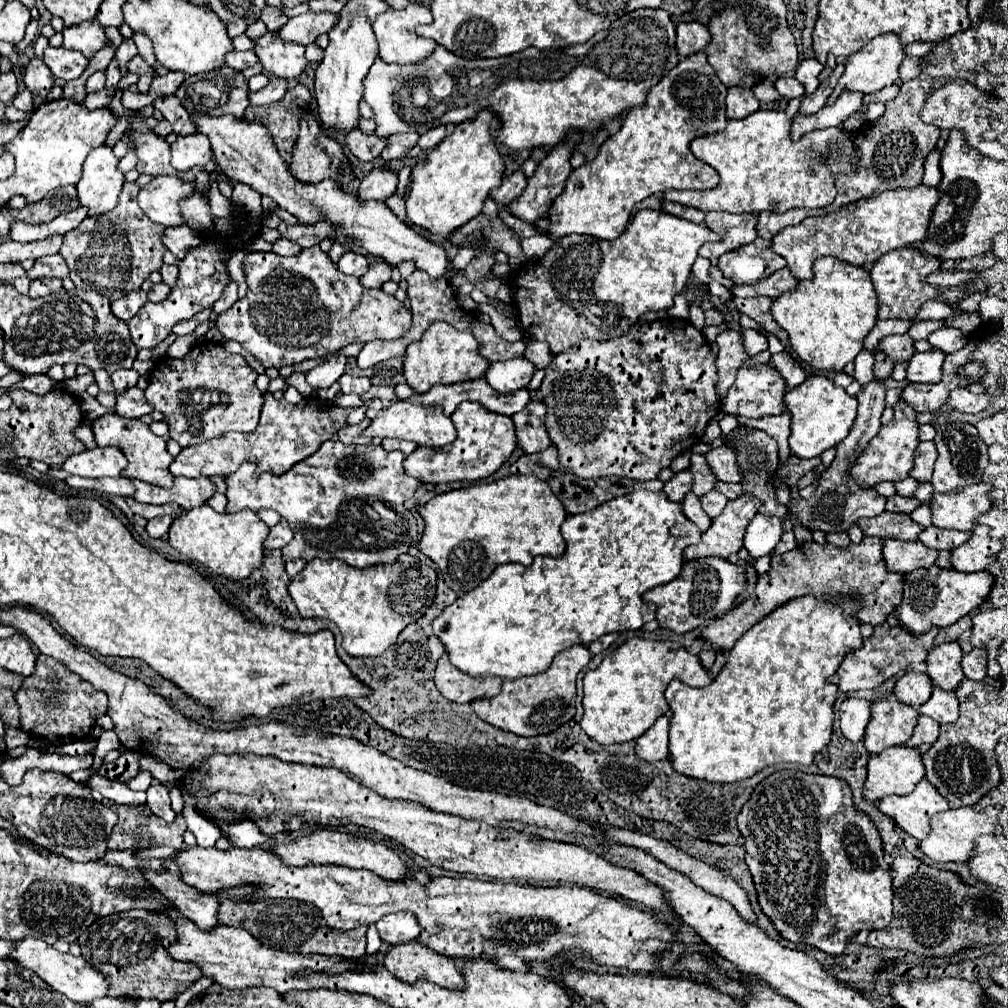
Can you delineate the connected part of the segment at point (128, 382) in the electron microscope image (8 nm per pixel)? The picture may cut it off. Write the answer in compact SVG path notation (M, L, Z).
M121 368L121 370L115 370L115 372L111 374L111 378L113 378L115 394L119 394L119 392L123 392L123 388L131 388L131 386L137 384L139 372L133 370L133 368L129 368L129 370L123 370L123 368Z

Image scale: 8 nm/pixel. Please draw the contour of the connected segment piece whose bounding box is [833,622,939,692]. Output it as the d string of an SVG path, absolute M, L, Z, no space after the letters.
M887 622L877 626L873 636L871 638L865 638L863 642L863 648L855 650L855 652L849 652L837 674L833 676L835 684L839 686L841 692L853 692L853 690L861 690L861 688L877 688L879 684L887 682L891 676L899 674L901 670L907 670L911 664L915 662L923 662L927 658L927 652L933 648L933 638L937 636L939 628L931 628L927 634L911 634L907 632L905 628L901 626L895 626L891 628Z

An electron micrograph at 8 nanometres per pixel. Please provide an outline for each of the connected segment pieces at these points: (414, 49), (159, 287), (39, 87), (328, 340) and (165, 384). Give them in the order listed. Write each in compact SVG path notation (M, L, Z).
M407 6L403 10L395 10L395 8L389 8L387 12L381 12L377 16L377 20L373 22L373 32L375 32L375 38L377 38L377 44L379 44L379 58L387 64L399 64L399 66L407 66L407 64L415 64L415 62L421 62L425 58L429 58L435 48L439 46L435 40L431 38L421 38L417 36L415 28L419 24L427 24L431 22L431 12L429 8L425 6Z
M159 282L159 284L155 284L155 286L149 290L149 300L154 303L159 302L159 300L165 300L170 290L165 282Z
M33 58L33 60L29 62L29 66L25 68L23 82L25 82L25 88L27 88L35 98L45 98L47 92L51 90L51 86L53 86L53 76L51 76L51 70L45 66L43 60Z
M319 246L305 248L291 258L277 256L273 252L251 252L245 258L243 268L249 284L247 296L217 316L217 328L225 338L239 342L265 368L283 368L307 358L327 356L353 342L395 340L411 328L411 312L403 306L403 302L383 290L369 290L359 278L343 274Z
M199 342L189 350L185 358L159 358L155 362L149 386L145 388L145 398L153 406L153 410L159 410L165 416L163 420L169 426L169 436L185 448L209 442L211 438L225 432L253 432L253 428L259 424L259 412L263 406L263 394L257 390L255 378L257 372L247 364L243 356L225 352L217 342Z

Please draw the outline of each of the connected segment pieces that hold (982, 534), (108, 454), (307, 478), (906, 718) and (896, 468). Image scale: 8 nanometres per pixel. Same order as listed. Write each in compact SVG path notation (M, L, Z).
M977 526L971 530L973 536L967 544L961 544L951 552L951 564L959 572L979 572L985 570L991 560L1001 552L1003 540L991 538L991 528Z
M109 446L69 456L63 464L63 470L87 478L105 478L105 476L121 476L125 466L127 458L123 456L123 452L119 452L119 448Z
M327 440L321 448L309 458L297 462L283 476L273 476L269 472L257 476L255 464L241 464L235 474L227 476L227 512L273 508L277 510L291 526L295 540L283 548L285 562L293 558L339 558L355 568L365 568L373 564L395 562L399 554L407 552L413 540L417 538L417 520L403 506L407 498L413 498L415 490L421 486L419 480L405 474L403 452L387 452L383 446L375 444L343 444L341 440Z
M879 700L873 704L871 716L863 742L867 752L879 754L885 748L905 744L913 734L919 714L899 700Z
M899 400L893 410L895 410L893 420L889 424L881 426L879 434L871 440L871 446L867 446L867 452L863 452L863 456L859 456L859 460L851 468L851 476L865 488L871 488L883 480L893 480L893 482L905 480L905 478L909 478L909 474L913 470L913 458L915 458L915 450L919 446L917 412L905 400Z

